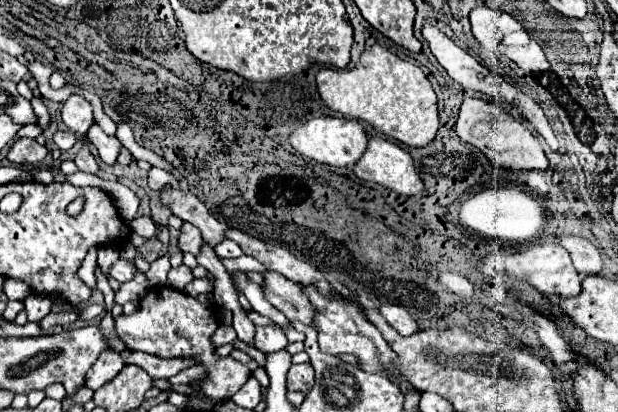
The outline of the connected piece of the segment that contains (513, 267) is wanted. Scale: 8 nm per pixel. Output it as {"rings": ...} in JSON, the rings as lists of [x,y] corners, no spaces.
{"rings":[[[554,243],[536,245],[536,247],[530,247],[528,251],[524,251],[524,253],[508,255],[504,259],[504,263],[502,263],[502,269],[506,271],[506,275],[512,275],[512,277],[516,277],[520,281],[530,283],[540,293],[556,293],[560,297],[574,297],[574,295],[580,293],[582,277],[574,269],[566,249],[562,249],[560,245],[554,245]]]}

